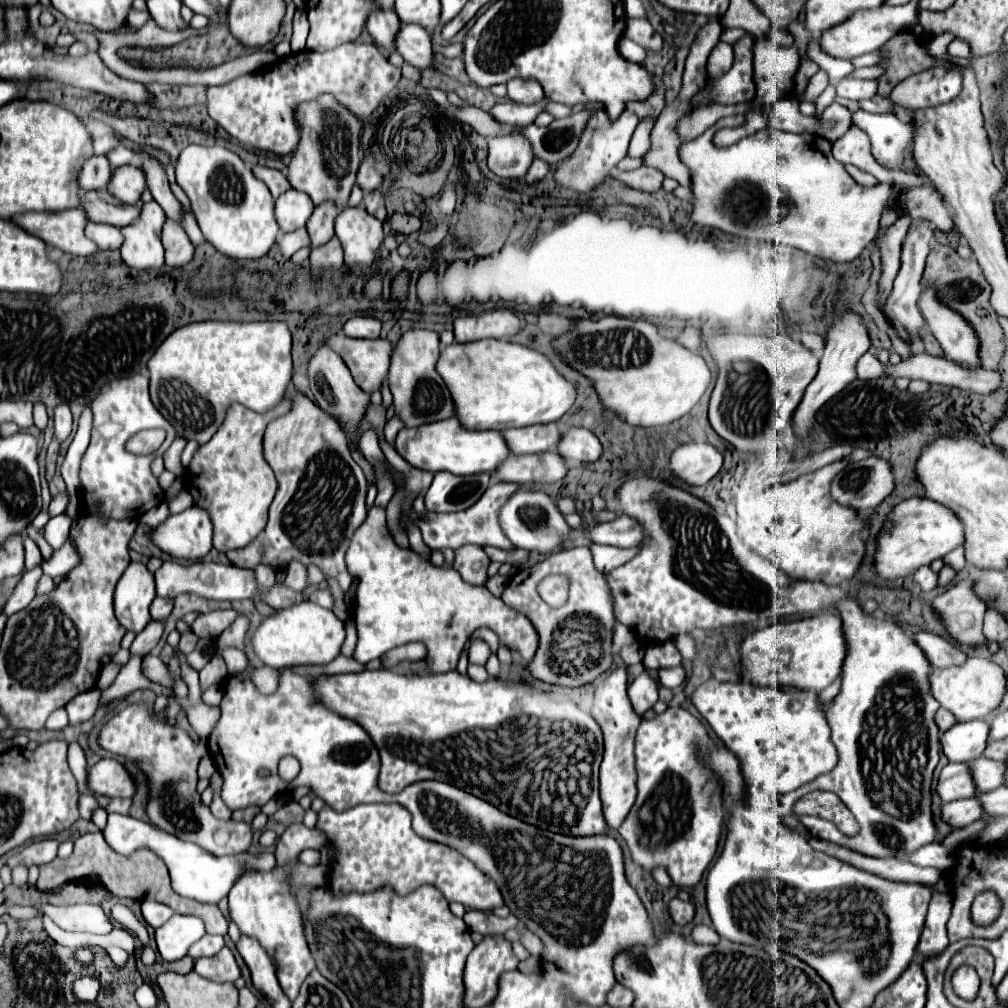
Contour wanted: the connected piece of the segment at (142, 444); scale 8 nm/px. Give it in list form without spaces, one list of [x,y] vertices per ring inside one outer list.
[[[144,431],[144,433],[136,433],[136,437],[130,437],[128,439],[128,451],[136,453],[136,455],[144,455],[144,453],[152,453],[156,451],[162,441],[166,439],[166,433],[164,431]]]

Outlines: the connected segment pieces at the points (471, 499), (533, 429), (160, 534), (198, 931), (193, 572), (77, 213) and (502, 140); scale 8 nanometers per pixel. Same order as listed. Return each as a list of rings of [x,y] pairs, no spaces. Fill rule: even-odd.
[[[440,471],[434,475],[434,481],[424,495],[426,509],[432,513],[464,511],[482,497],[488,483],[488,473],[478,473],[476,477],[458,477],[448,471]]]
[[[556,423],[546,425],[530,425],[520,429],[506,429],[504,441],[508,441],[508,447],[516,455],[524,453],[544,453],[556,449],[560,441],[560,431]]]
[[[192,505],[178,515],[170,515],[156,529],[152,529],[150,541],[170,557],[198,561],[212,549],[210,515]]]
[[[174,915],[168,923],[156,929],[156,945],[164,961],[178,961],[204,933],[204,923],[198,917]]]
[[[164,561],[162,567],[154,573],[156,575],[156,595],[158,597],[176,597],[180,593],[194,593],[206,599],[220,599],[220,601],[234,601],[234,599],[252,599],[256,595],[256,577],[250,569],[240,569],[236,565],[222,565],[222,563],[192,563],[180,565],[174,561]]]
[[[82,209],[48,211],[48,213],[20,213],[12,217],[16,225],[28,229],[34,237],[40,237],[46,245],[58,247],[72,255],[92,255],[98,247],[84,237],[86,217]]]
[[[520,133],[488,137],[488,169],[502,179],[522,179],[534,159],[532,147]]]

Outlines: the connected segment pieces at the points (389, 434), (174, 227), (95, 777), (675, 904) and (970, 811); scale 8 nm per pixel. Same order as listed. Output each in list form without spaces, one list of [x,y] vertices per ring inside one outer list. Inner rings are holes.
[[[394,415],[386,425],[384,425],[384,437],[386,437],[386,441],[390,441],[390,443],[394,443],[394,439],[396,439],[396,435],[398,435],[398,431],[404,427],[404,423]]]
[[[166,219],[162,229],[162,243],[166,249],[166,265],[168,267],[182,267],[192,261],[194,245],[190,243],[188,235],[180,227],[180,223]]]
[[[102,759],[88,771],[88,787],[98,795],[132,799],[136,783],[126,767],[116,759]]]
[[[674,897],[668,905],[670,909],[670,917],[678,927],[684,927],[686,923],[690,923],[694,919],[694,905],[692,903],[684,903],[678,897]],[[688,907],[688,909],[686,909]]]
[[[976,797],[970,799],[960,799],[942,805],[942,821],[946,821],[952,827],[966,827],[978,817],[982,817],[982,805]]]

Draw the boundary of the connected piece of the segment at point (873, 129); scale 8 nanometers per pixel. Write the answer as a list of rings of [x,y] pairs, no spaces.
[[[856,111],[852,123],[862,129],[872,141],[874,159],[888,169],[916,169],[912,159],[914,127],[902,123],[896,115],[872,115]]]

